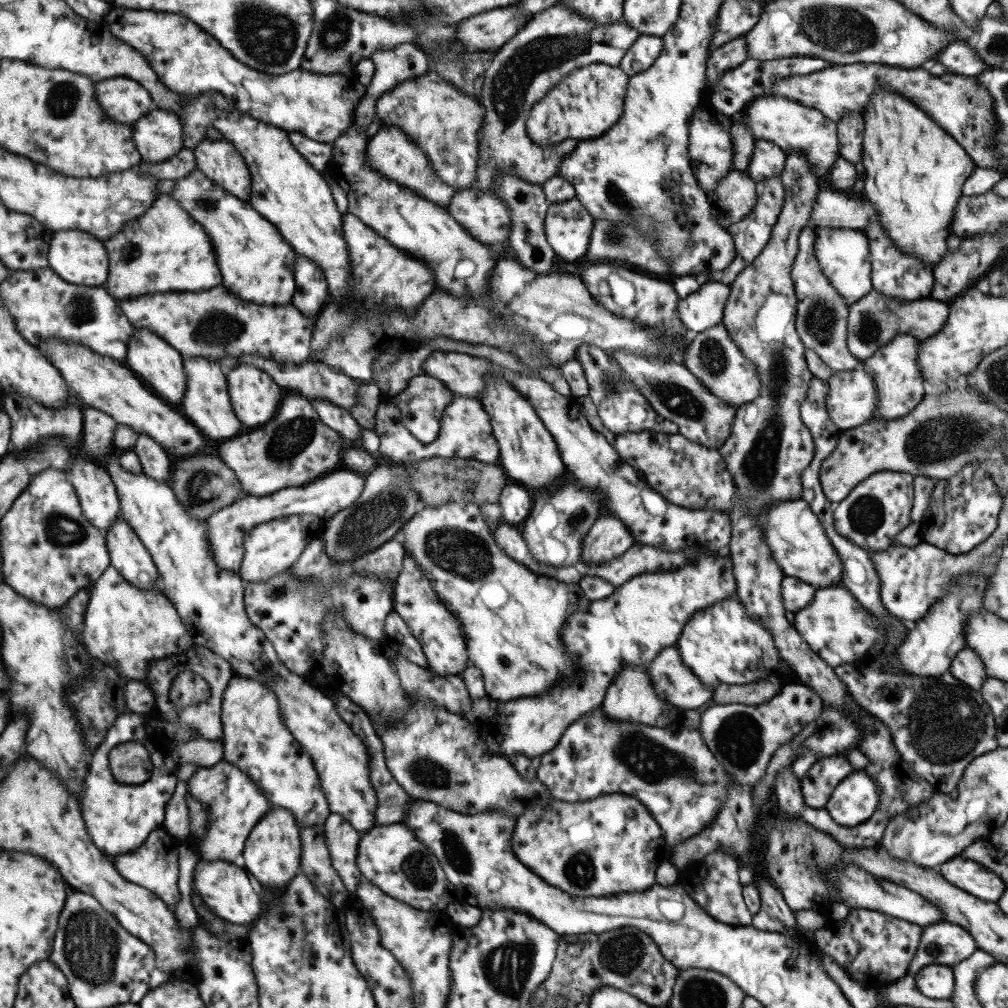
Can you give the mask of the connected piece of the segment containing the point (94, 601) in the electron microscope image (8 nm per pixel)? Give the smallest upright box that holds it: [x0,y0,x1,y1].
[81,564,191,681]

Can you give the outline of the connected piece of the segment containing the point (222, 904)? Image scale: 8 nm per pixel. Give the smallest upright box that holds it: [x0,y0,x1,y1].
[191,861,263,924]

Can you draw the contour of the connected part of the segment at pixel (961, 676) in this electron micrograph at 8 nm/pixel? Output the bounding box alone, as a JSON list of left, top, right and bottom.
[948,647,985,691]

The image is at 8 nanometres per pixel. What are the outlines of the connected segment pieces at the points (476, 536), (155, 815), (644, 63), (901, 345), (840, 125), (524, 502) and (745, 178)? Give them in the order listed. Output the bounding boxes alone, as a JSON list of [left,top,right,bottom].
[[401,503,586,701],[81,711,179,854],[618,35,662,77],[863,334,928,420],[836,111,863,165],[498,484,532,527],[707,170,757,228]]

